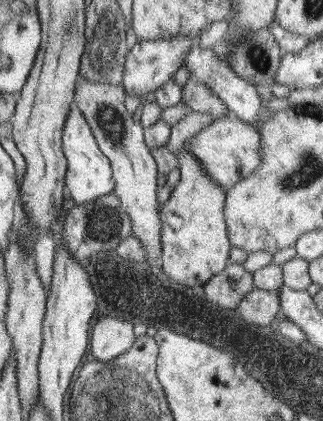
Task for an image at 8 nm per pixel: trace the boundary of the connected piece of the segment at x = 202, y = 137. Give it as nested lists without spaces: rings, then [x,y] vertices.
[[[216,117],[211,124],[200,129],[185,143],[186,150],[200,162],[208,178],[224,191],[250,176],[261,164],[261,151],[258,150],[261,138],[258,128],[254,128],[252,123],[244,122],[237,117]]]

